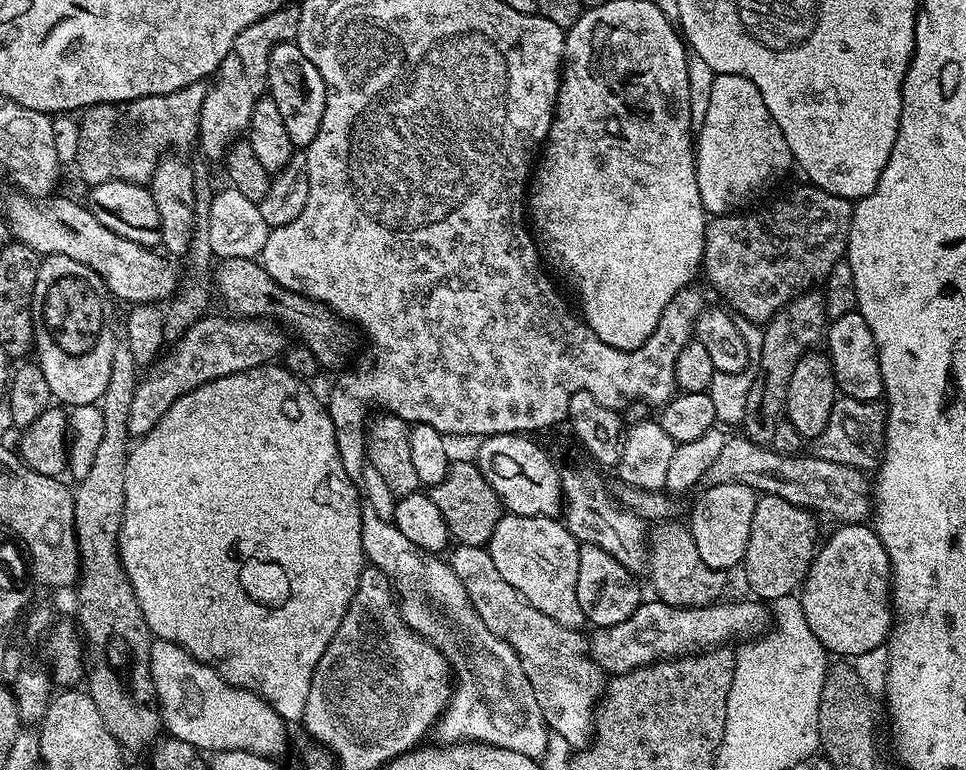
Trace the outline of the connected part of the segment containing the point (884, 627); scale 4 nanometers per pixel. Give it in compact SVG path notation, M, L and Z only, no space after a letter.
M841 524L828 541L819 545L816 559L813 560L808 577L804 579L798 595L800 605L814 630L814 638L822 642L824 651L836 658L864 656L887 641L894 627L892 610L892 567L890 558L878 538L875 527L863 524Z

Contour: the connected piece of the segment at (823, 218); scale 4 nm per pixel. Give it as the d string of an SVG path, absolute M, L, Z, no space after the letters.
M804 182L801 188L786 193L777 204L761 212L736 210L727 215L713 215L704 230L703 275L708 275L709 282L724 295L723 303L737 317L742 316L740 318L745 321L763 325L789 300L809 286L823 282L834 262L845 259L853 207L853 201L838 194L830 194L811 182Z

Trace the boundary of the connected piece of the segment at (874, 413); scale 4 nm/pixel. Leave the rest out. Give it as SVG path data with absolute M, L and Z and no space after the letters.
M841 395L836 405L830 410L830 418L826 422L826 430L818 434L810 442L811 455L826 458L826 462L842 462L842 466L854 466L861 470L875 470L880 467L880 458L884 455L884 417L886 408L883 403L874 400L855 400Z

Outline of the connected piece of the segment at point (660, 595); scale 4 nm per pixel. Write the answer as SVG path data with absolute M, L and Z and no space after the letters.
M660 522L647 533L647 565L646 575L652 579L655 599L666 602L675 608L704 608L708 604L715 604L721 599L724 587L728 584L729 573L719 568L706 566L702 557L698 555L698 546L694 546L694 538L687 527L679 522Z

